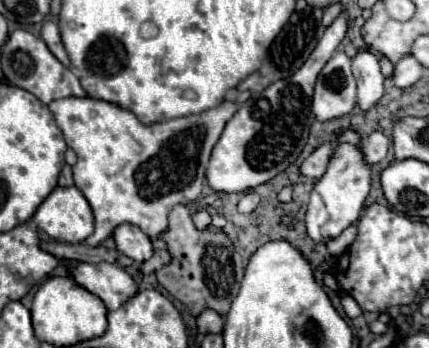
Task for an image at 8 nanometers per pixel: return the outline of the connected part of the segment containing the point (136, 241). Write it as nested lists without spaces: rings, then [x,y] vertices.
[[[132,224],[118,226],[114,232],[114,240],[116,240],[118,250],[126,254],[128,258],[136,260],[138,264],[150,260],[154,254],[150,238],[138,226],[132,226]]]

